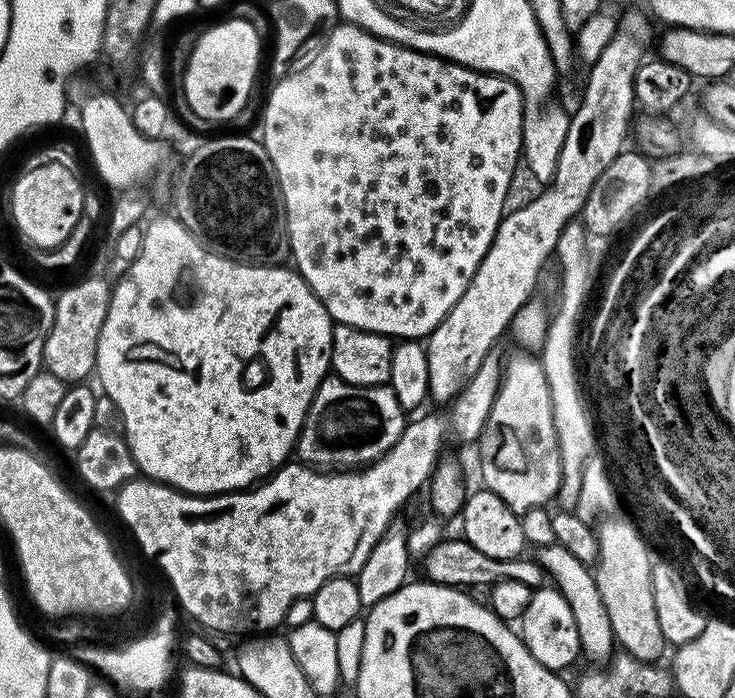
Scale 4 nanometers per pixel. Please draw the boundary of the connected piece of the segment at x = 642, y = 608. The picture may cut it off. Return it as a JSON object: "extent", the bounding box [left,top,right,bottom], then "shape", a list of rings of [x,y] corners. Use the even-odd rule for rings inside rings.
{"extent":[594,518,666,662],"shape":[[[604,518],[599,522],[600,528],[598,527],[598,539],[599,539],[599,557],[594,564],[594,575],[596,577],[596,581],[598,582],[598,594],[602,594],[602,602],[606,602],[606,614],[610,614],[610,626],[614,630],[614,634],[616,635],[617,645],[623,651],[628,652],[634,658],[643,661],[656,662],[659,661],[659,656],[663,654],[664,648],[666,649],[666,641],[663,636],[662,627],[659,626],[659,618],[658,614],[655,610],[655,600],[654,600],[654,586],[652,585],[652,567],[654,565],[653,558],[648,557],[650,555],[649,545],[645,541],[645,537],[642,535],[641,529],[635,528],[634,525],[631,524],[628,520],[608,520],[612,518]]]}

